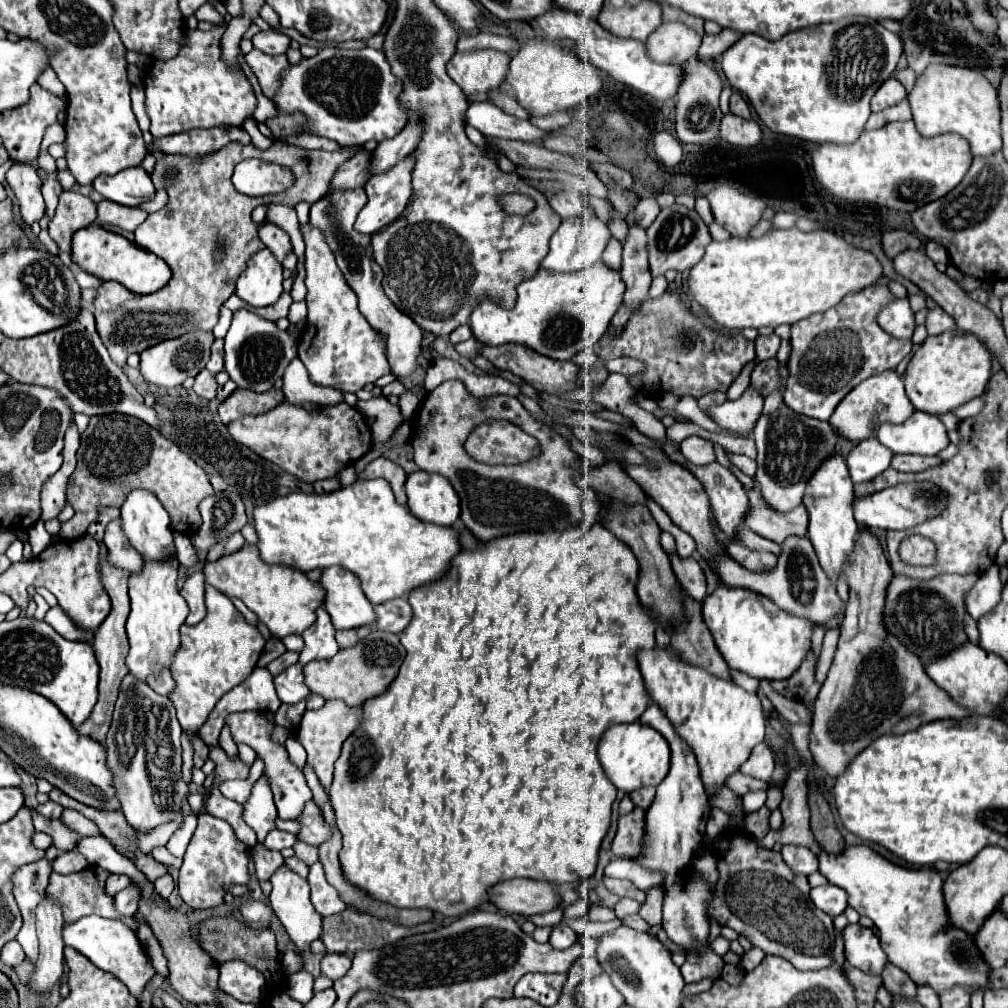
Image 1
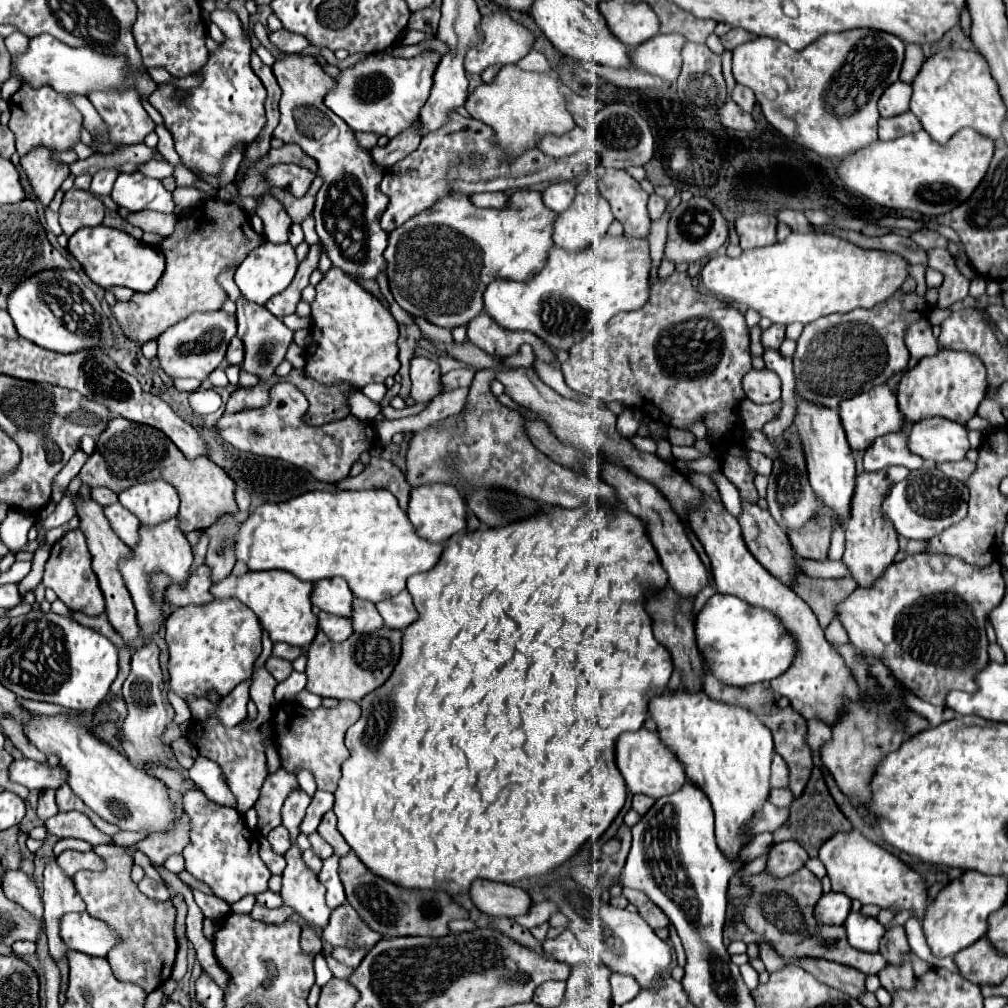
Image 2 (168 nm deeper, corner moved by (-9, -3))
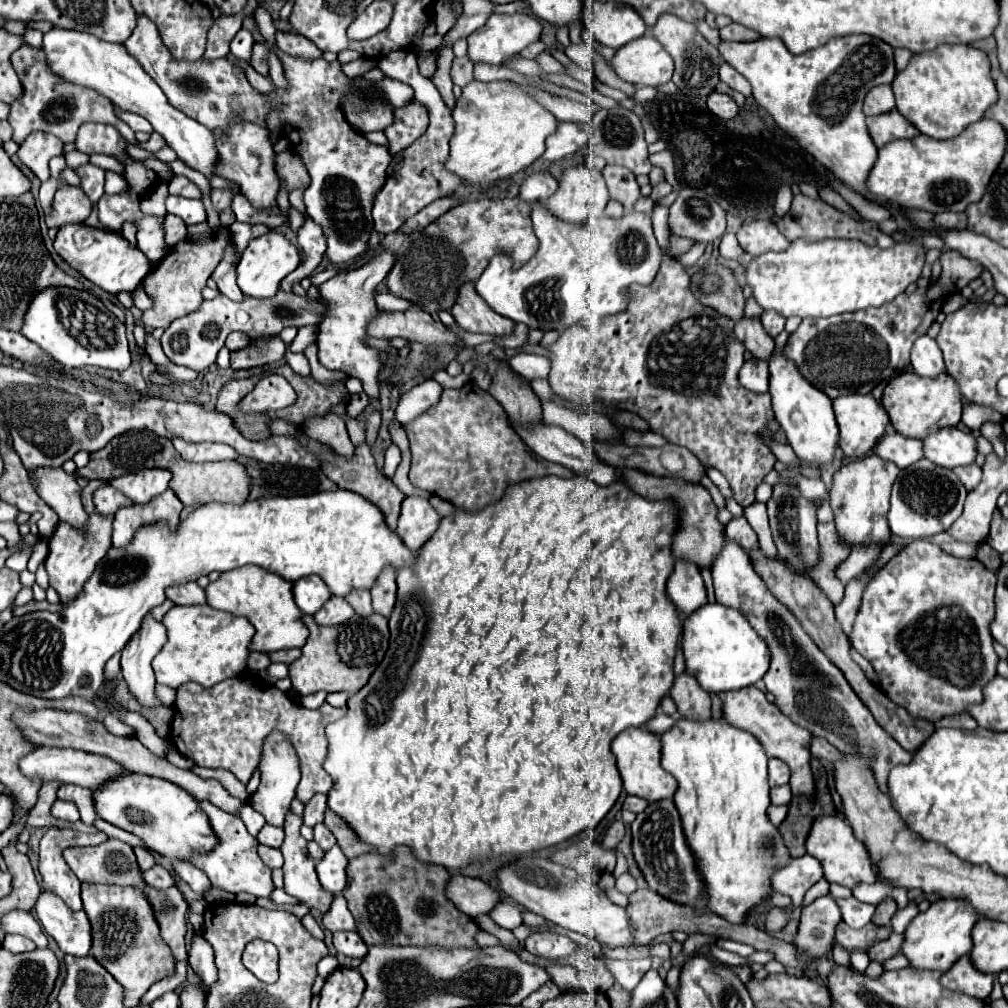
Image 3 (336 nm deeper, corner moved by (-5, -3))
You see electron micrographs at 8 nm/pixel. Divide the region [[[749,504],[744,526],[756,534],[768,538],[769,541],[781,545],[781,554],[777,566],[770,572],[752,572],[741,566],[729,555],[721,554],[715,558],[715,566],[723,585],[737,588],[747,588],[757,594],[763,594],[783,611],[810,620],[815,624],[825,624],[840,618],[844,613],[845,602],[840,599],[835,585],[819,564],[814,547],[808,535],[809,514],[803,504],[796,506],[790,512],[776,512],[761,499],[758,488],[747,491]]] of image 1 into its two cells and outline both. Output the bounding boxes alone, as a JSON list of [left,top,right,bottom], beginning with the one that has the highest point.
[[744,488,809,544],[715,536,846,624]]

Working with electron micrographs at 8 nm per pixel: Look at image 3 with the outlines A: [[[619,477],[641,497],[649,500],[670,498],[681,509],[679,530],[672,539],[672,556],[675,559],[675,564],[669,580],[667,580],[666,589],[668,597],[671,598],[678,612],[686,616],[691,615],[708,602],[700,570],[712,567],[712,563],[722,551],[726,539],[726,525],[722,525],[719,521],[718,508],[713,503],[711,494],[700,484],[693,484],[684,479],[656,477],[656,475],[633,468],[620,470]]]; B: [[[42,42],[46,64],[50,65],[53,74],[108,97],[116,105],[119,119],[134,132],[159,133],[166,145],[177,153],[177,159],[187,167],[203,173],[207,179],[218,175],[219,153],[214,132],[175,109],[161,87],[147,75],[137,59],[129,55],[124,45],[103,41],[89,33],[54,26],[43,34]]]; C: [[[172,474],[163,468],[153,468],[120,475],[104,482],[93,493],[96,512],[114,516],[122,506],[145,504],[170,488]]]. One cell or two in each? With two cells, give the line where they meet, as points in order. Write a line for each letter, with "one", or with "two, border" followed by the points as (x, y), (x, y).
A: two, border (675, 560), (679, 558), (688, 560), (700, 569)
B: two, border (116, 108), (120, 107), (142, 116), (154, 130)
C: two, border (110, 482), (114, 488), (120, 490), (132, 503)

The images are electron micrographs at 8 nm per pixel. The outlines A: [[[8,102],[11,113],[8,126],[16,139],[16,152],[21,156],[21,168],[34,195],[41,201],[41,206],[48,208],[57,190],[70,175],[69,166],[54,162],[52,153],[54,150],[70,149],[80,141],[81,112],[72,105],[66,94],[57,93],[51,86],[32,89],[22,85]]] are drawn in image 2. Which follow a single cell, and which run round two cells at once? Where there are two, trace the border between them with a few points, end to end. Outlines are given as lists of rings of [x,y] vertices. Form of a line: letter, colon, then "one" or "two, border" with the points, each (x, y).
A: two, border (52, 152), (43, 146), (36, 146), (21, 157)

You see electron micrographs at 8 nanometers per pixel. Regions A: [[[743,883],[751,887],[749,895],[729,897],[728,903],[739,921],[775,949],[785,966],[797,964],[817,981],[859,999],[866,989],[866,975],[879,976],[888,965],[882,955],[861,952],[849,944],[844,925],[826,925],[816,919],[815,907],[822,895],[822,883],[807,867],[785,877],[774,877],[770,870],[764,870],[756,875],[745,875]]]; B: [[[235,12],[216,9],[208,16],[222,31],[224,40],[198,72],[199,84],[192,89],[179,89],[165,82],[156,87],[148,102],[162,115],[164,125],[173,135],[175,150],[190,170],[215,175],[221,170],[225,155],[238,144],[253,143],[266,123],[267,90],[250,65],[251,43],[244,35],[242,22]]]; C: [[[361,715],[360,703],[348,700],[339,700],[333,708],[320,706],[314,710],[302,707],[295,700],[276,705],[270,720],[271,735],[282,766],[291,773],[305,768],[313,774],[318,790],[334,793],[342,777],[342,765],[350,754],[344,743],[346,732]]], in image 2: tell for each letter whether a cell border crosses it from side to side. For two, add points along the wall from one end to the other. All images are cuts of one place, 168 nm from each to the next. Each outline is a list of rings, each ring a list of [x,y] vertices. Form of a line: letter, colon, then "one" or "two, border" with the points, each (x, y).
A: two, border (796, 963), (799, 958), (824, 958), (853, 966), (865, 976)
B: one
C: one

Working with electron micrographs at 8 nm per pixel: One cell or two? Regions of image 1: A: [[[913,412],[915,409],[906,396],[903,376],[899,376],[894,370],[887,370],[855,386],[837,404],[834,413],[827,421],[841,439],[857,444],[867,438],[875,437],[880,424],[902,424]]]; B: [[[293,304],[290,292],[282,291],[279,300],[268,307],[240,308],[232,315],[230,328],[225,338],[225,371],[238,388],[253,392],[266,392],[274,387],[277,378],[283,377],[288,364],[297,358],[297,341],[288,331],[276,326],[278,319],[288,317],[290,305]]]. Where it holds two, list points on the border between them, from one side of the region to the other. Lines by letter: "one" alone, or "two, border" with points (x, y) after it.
A: one
B: two, border (248, 309), (262, 315), (275, 321)

